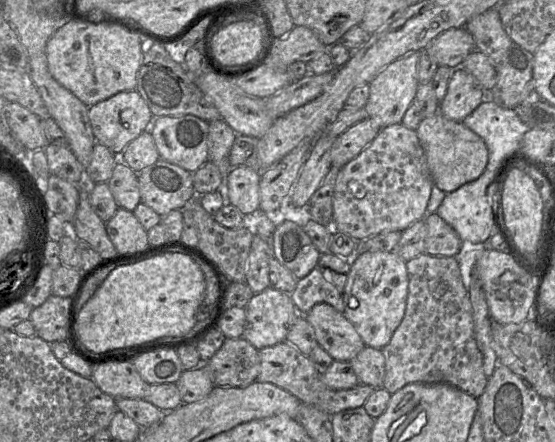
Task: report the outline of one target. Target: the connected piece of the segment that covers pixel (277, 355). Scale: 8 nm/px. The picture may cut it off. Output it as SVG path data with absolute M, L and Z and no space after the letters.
M287 341L259 350L260 372L257 381L269 382L296 396L302 404L312 405L330 416L347 409L363 407L375 388L359 384L351 389L333 390L327 387L308 356Z

